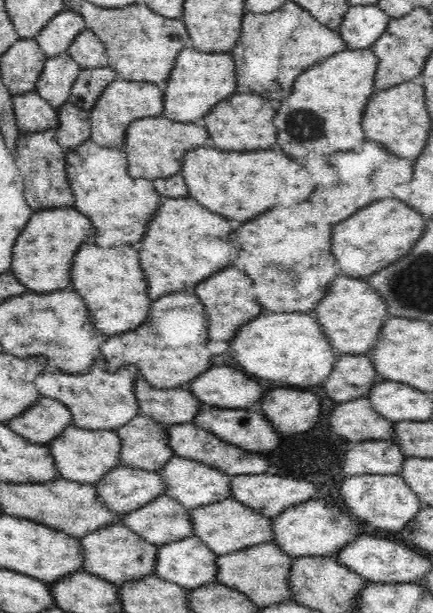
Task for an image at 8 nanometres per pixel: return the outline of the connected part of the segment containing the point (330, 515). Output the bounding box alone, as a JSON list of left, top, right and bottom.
[270,500,365,557]

